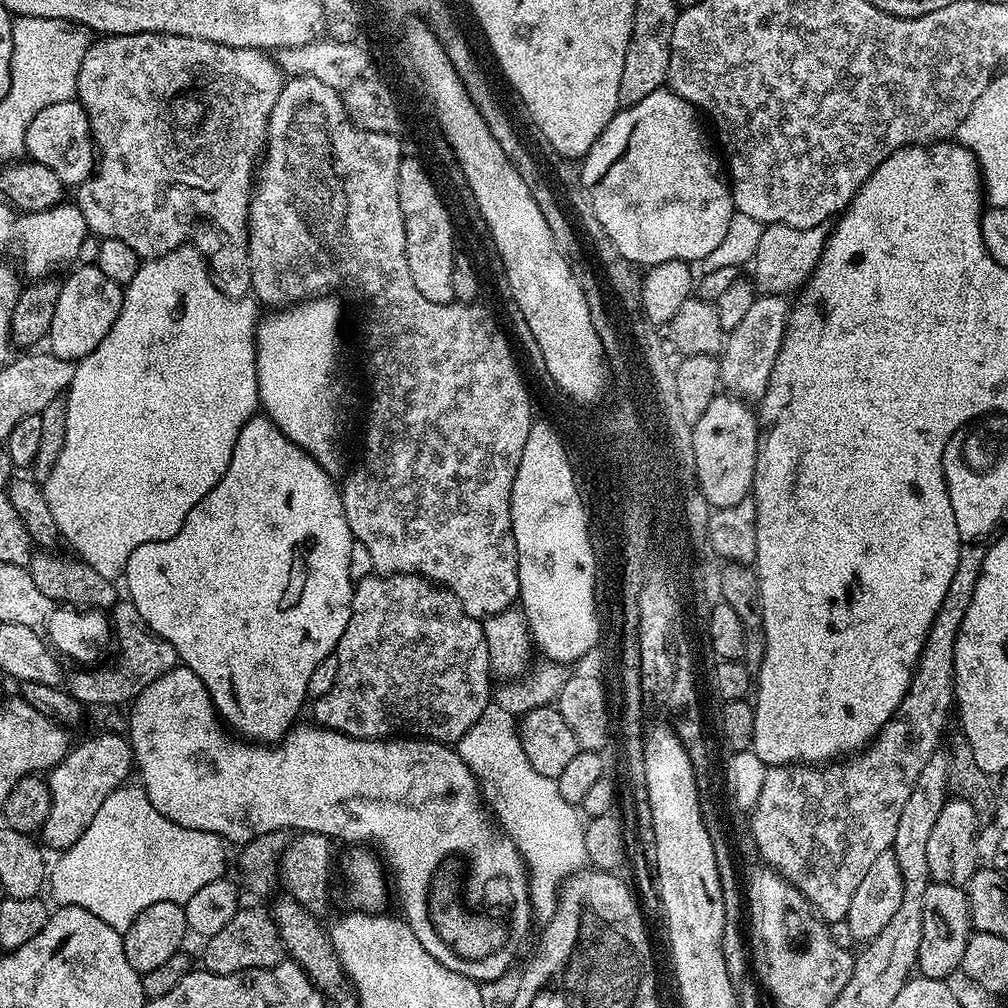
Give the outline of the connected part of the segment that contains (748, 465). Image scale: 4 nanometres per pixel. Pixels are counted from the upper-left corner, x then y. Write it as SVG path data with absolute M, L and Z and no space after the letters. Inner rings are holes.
M718 394L706 406L706 414L691 425L698 489L713 509L734 506L752 491L760 426L757 413L748 408L731 394Z

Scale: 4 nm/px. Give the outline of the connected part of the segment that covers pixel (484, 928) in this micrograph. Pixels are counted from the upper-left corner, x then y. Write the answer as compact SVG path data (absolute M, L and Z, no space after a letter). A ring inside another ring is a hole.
M183 666L172 668L166 674L162 674L162 678L150 682L150 686L146 686L139 696L135 697L131 708L132 717L128 720L126 739L132 745L134 768L138 776L140 772L141 781L139 780L139 783L150 798L154 810L158 810L158 814L162 814L178 826L186 826L190 830L206 830L221 838L226 834L231 834L236 840L245 840L247 844L254 836L265 836L271 832L284 834L287 833L287 828L296 828L297 833L317 832L336 842L345 840L345 845L348 846L371 846L382 857L394 881L394 896L395 899L396 896L400 899L401 910L399 911L403 919L408 921L408 929L412 931L414 938L418 938L418 942L422 942L422 950L426 950L430 958L446 966L446 970L454 970L477 982L496 980L499 976L507 974L508 967L515 962L516 955L519 954L520 947L523 946L524 939L528 936L529 873L526 871L524 859L514 842L507 833L494 826L486 811L476 776L459 756L455 747L442 744L438 740L423 738L359 740L357 736L347 736L329 728L321 728L312 722L297 723L289 728L286 735L281 736L278 742L245 742L240 738L231 740L227 736L229 733L222 727L222 721L215 705L212 704L202 678L198 678L194 670Z

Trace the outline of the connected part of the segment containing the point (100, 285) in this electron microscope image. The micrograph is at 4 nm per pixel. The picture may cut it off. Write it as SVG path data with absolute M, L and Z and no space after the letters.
M95 263L73 267L73 272L63 278L58 294L57 306L54 309L54 318L50 324L46 337L52 355L78 362L86 354L90 354L110 334L110 326L118 318L122 310L124 294L121 285L116 284Z

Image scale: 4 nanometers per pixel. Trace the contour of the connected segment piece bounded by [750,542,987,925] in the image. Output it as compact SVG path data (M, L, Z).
M980 542L975 543L972 549L976 557L964 591L959 591L958 578L950 580L950 587L946 590L938 614L927 631L926 640L920 651L918 675L913 679L912 687L908 689L896 713L880 727L876 739L851 758L844 758L827 766L797 762L769 767L757 804L750 811L752 840L764 859L761 861L784 883L791 884L816 909L816 915L829 925L847 921L850 898L854 898L854 890L858 890L862 878L866 878L866 870L870 870L870 865L874 858L878 858L878 854L891 849L894 834L898 831L898 818L902 815L902 806L906 806L906 798L910 798L910 790L914 790L914 782L918 782L922 766L926 766L926 762L938 750L939 744L936 743L948 724L948 711L953 711L956 695L954 646L962 618L965 617L970 599L973 598L974 586L977 585L978 574L981 573L982 562L985 561L987 552L987 547Z

